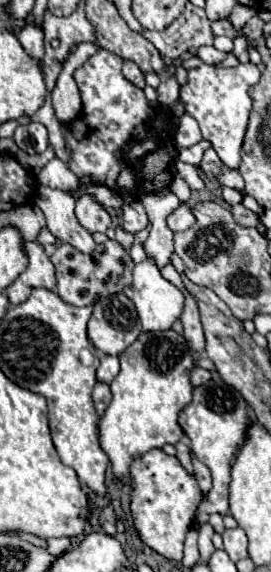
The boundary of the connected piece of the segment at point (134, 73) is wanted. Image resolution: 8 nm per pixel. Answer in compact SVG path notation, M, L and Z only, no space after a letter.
M125 62L125 64L123 64L123 76L125 76L131 84L135 84L135 86L139 86L139 88L145 88L145 76L143 76L143 72L141 72L133 62Z

